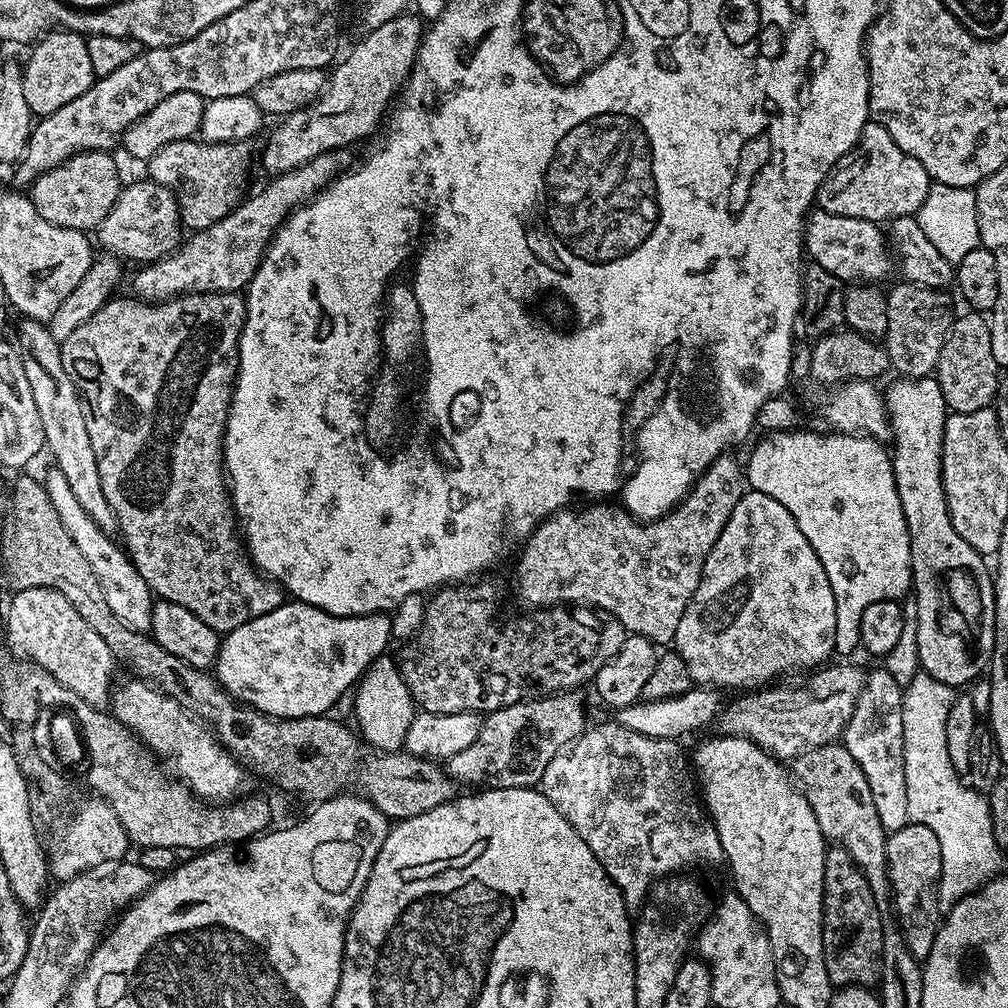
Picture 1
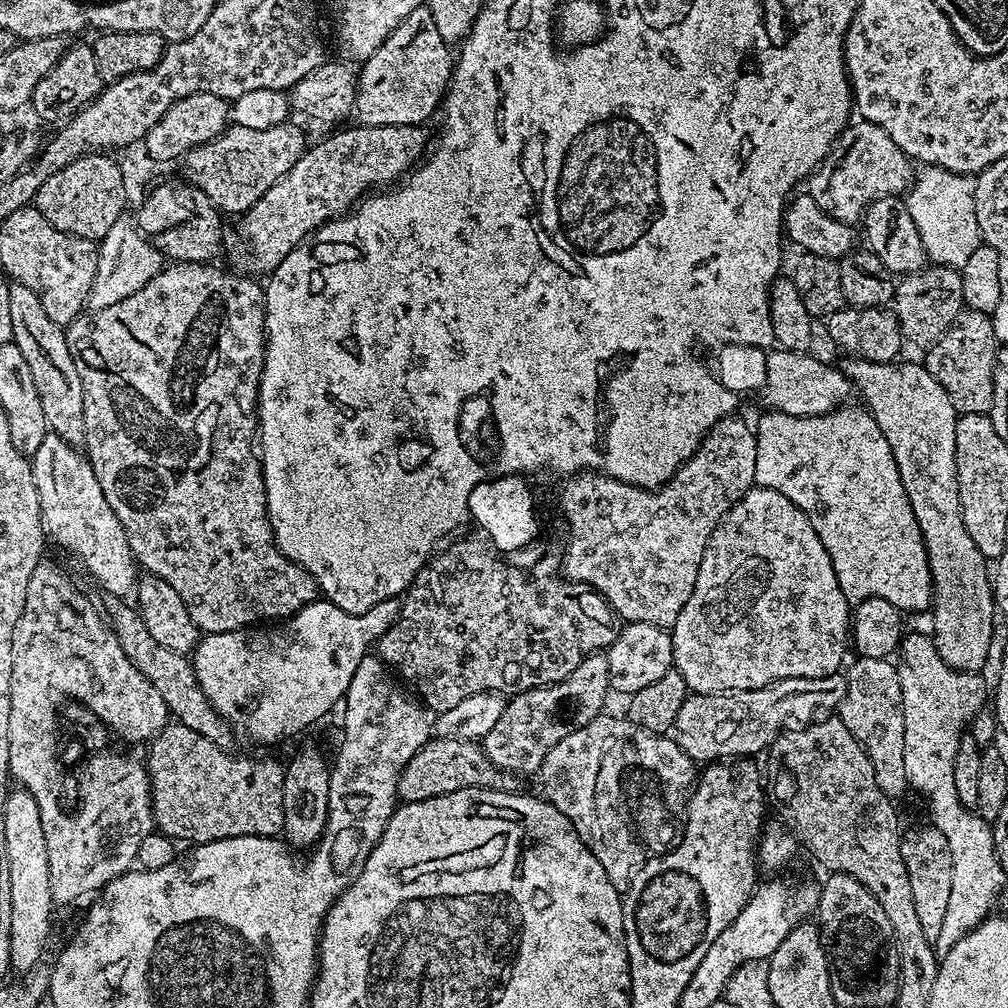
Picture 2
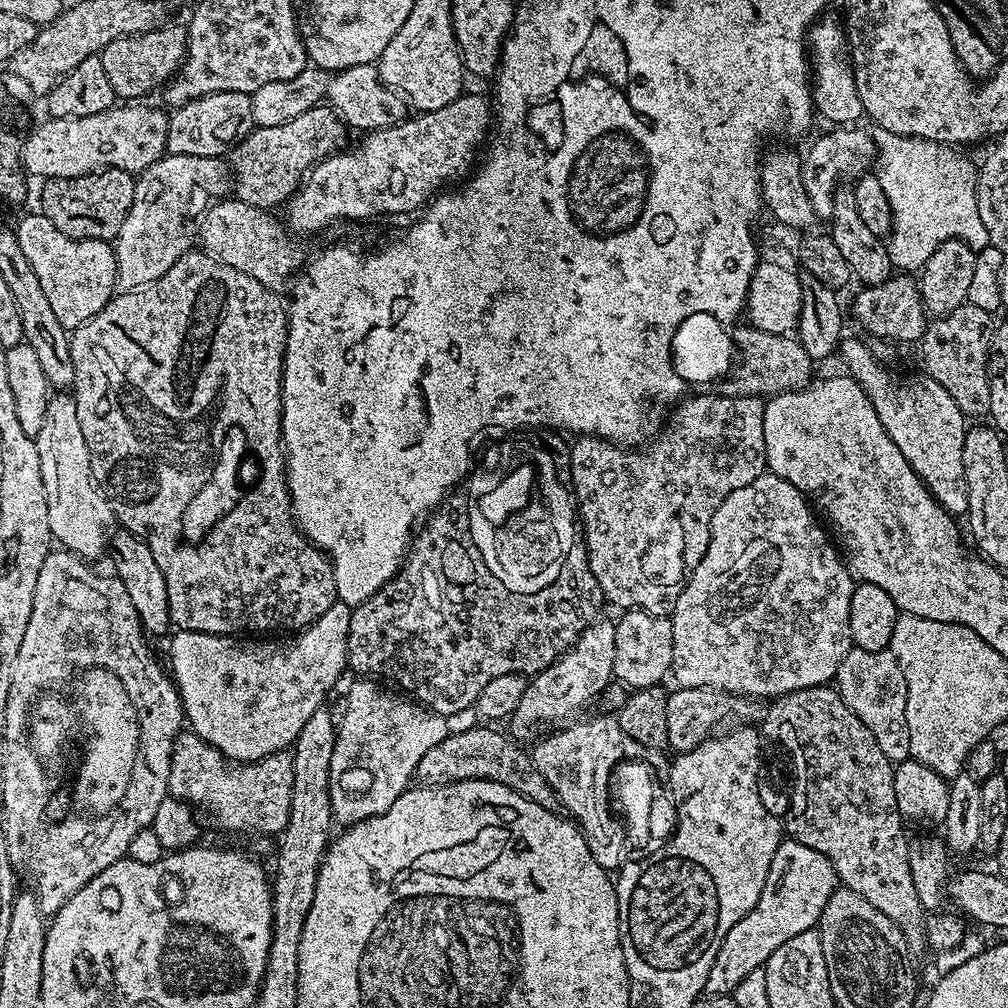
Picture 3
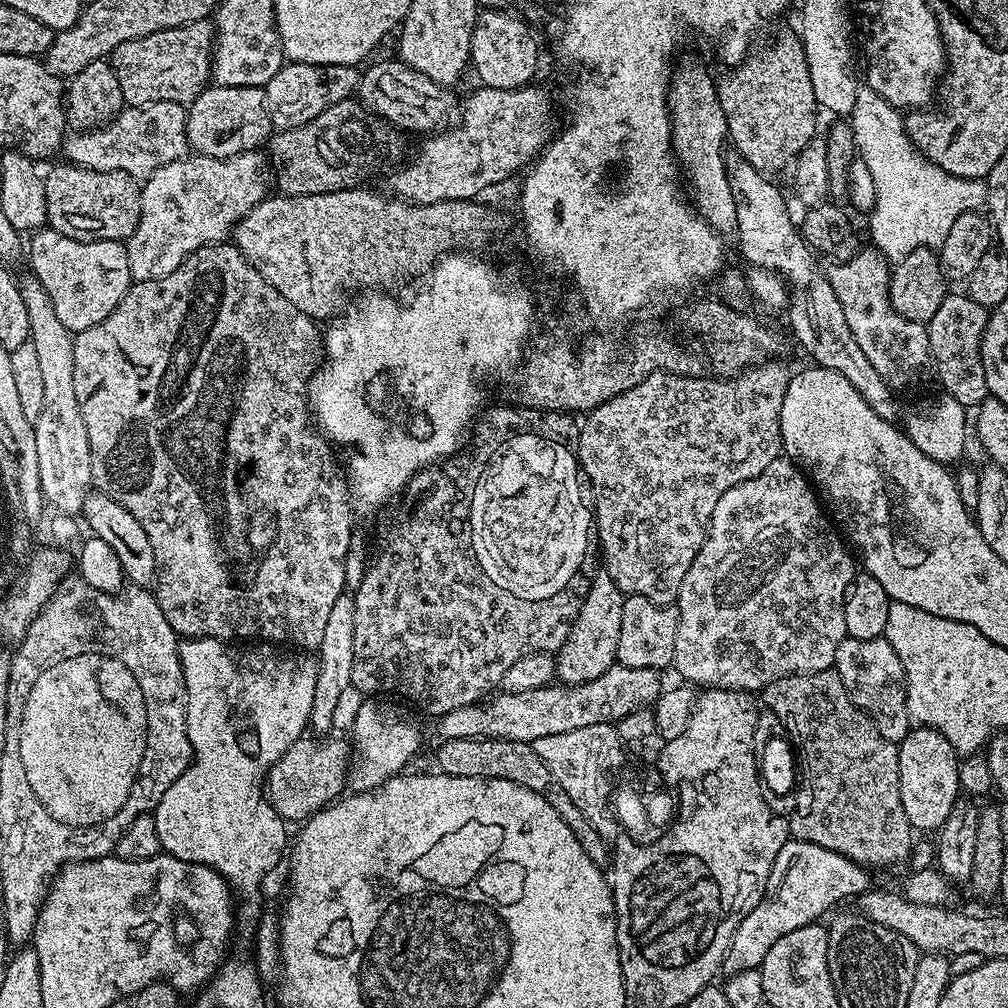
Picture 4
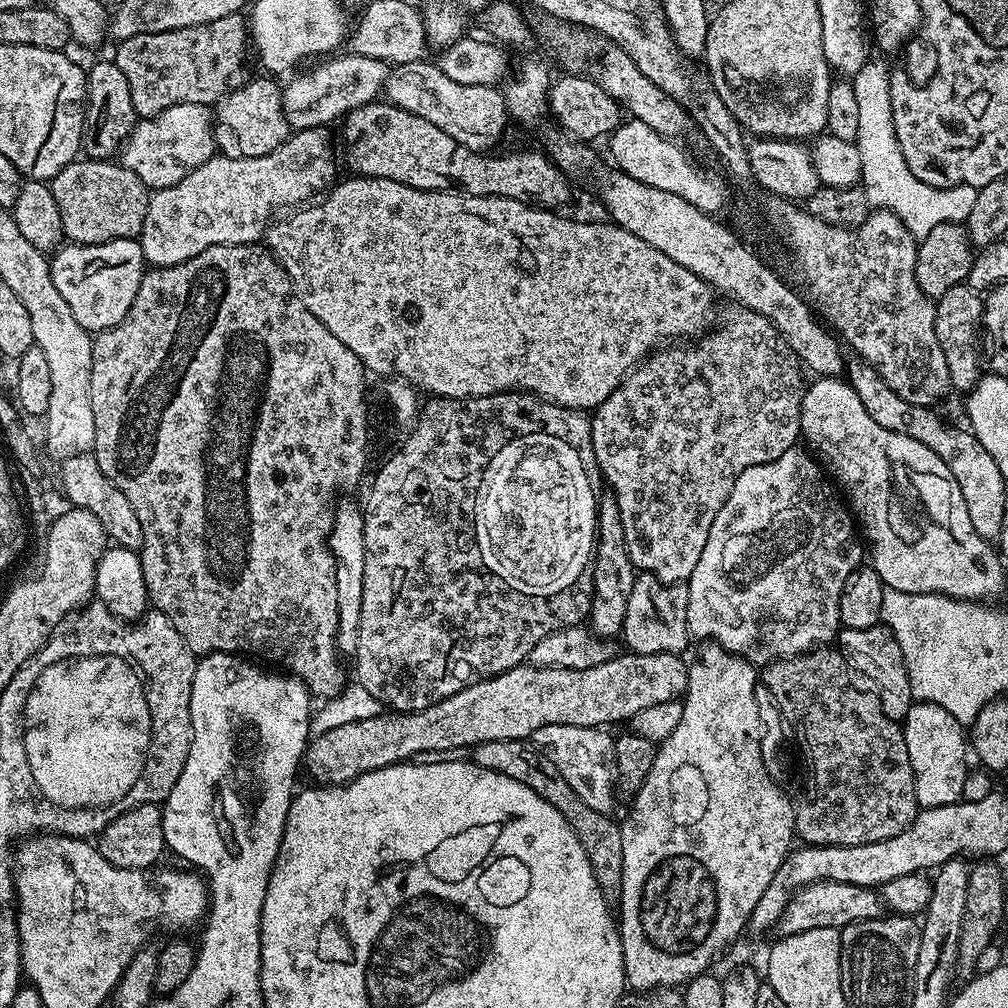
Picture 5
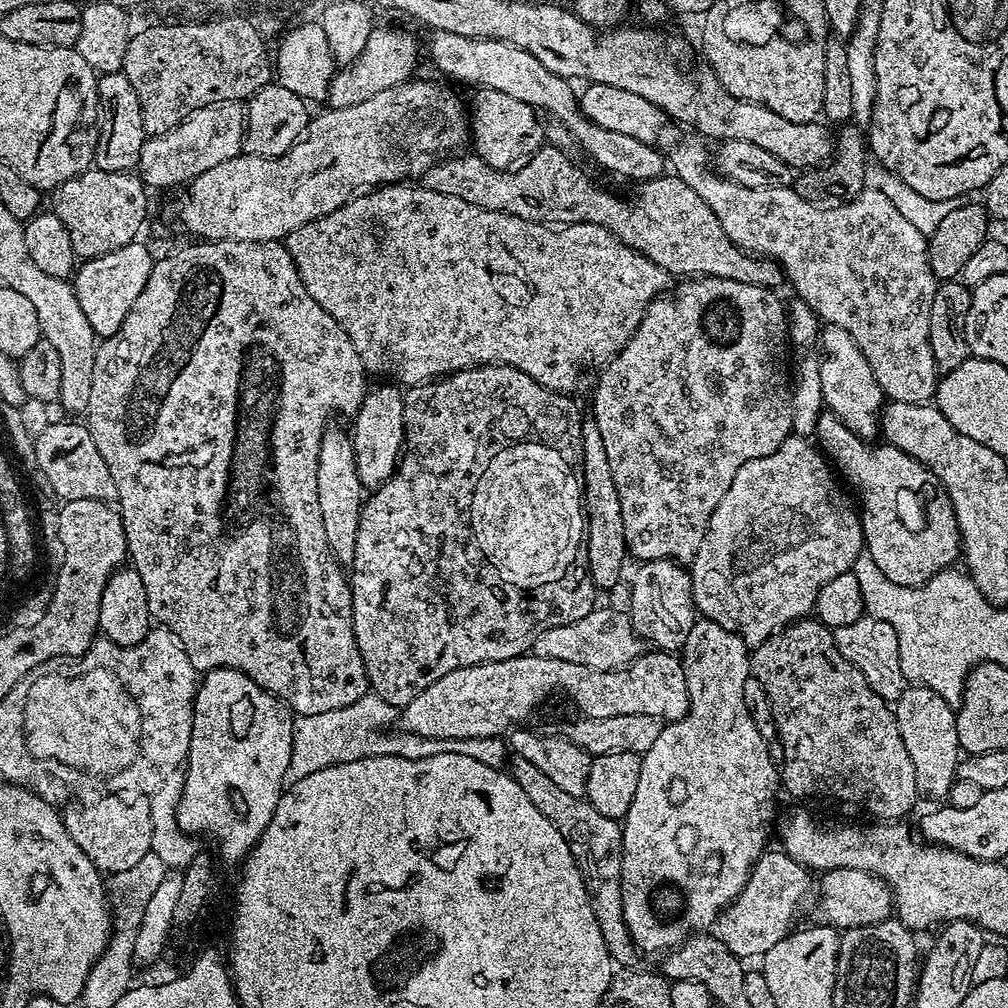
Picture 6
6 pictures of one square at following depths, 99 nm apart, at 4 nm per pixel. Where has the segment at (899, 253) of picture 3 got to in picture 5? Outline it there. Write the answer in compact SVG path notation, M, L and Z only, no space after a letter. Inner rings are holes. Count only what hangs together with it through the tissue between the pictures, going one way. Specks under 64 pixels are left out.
M870 58L850 80L854 99L858 102L858 134L854 143L858 154L862 154L860 184L873 209L892 212L904 223L913 238L922 238L930 234L934 226L967 221L974 206L977 185L935 188L926 186L926 182L918 182L918 178L910 174L910 166L906 166L906 158L902 158L902 150L894 134L889 75L889 65L884 65L876 58Z

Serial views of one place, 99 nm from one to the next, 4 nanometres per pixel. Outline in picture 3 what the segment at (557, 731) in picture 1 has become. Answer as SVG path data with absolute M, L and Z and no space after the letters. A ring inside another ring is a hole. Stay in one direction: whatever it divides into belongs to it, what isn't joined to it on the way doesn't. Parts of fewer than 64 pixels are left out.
M597 618L596 621L593 622L593 624L588 624L586 627L584 627L584 629L582 630L582 634L574 642L574 646L570 646L570 650L566 650L565 652L563 652L562 655L560 655L560 657L555 660L555 662L553 662L550 666L546 666L543 670L541 670L541 672L535 673L535 675L533 675L531 679L528 680L526 690L522 694L522 698L518 702L518 706L512 712L510 717L510 725L512 724L512 729L510 729L510 735L513 740L517 742L528 742L524 740L529 740L529 742L535 741L537 737L541 735L540 724L552 724L555 722L555 720L565 719L564 721L567 721L569 718L572 718L567 718L567 716L572 716L575 714L576 711L579 710L579 708L586 707L587 704L595 698L595 696L597 699L597 697L603 694L603 692L605 692L607 688L610 687L614 680L612 671L614 670L614 634L616 633L616 625L611 619L609 621L604 619L605 618Z

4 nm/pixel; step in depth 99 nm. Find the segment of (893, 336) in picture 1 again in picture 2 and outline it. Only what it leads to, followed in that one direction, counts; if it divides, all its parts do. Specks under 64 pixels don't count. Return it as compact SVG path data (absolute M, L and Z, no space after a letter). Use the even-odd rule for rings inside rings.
M932 264L920 269L919 272L910 272L899 277L896 285L896 295L892 297L891 311L895 312L896 320L900 323L900 333L905 341L921 346L933 344L941 334L958 318L958 314L965 311L962 298L962 278L959 271L948 268L945 264Z

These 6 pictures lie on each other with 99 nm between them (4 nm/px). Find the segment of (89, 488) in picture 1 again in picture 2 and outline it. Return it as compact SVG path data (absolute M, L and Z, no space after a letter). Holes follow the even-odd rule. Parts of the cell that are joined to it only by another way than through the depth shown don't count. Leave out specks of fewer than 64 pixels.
M15 282L10 283L10 319L14 329L12 343L18 346L18 350L22 350L22 358L26 358L26 366L30 366L30 374L34 377L34 390L38 390L38 398L42 401L42 414L46 414L49 431L72 447L81 447L85 440L84 391L78 366L74 366L74 358L70 354L65 329L47 316L38 294L30 290L30 286Z

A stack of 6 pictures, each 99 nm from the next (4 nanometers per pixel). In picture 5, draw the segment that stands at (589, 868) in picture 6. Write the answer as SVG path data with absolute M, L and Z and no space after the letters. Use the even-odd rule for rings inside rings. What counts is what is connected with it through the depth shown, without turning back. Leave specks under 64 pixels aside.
M495 740L482 742L471 749L472 763L482 766L486 770L494 770L498 774L506 774L506 778L514 778L514 782L522 782L522 786L530 786L538 798L550 802L562 818L574 830L578 842L582 842L582 850L586 850L586 858L590 858L590 866L594 870L596 885L602 890L604 899L616 902L620 899L620 843L622 834L619 823L613 821L609 815L598 810L590 810L570 786L566 786L566 778L554 770L554 762L550 762L528 740Z

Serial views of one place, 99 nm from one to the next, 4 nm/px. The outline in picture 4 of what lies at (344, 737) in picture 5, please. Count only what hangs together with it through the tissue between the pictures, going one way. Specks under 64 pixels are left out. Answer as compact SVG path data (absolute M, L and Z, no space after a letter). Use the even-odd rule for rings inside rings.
M615 663L606 674L598 674L598 678L590 682L571 686L553 682L536 690L501 691L500 696L493 695L483 703L467 704L439 717L441 737L453 740L493 736L531 744L533 740L546 738L546 734L566 734L570 730L582 730L582 726L615 725L617 720L626 718L626 714L655 705L662 691L660 676L654 668L631 668ZM312 734L301 736L268 771L268 802L285 822L307 820L321 808L333 803L345 791L350 767L350 744L347 739L339 740L336 736L339 735L332 734L327 738L317 738Z

